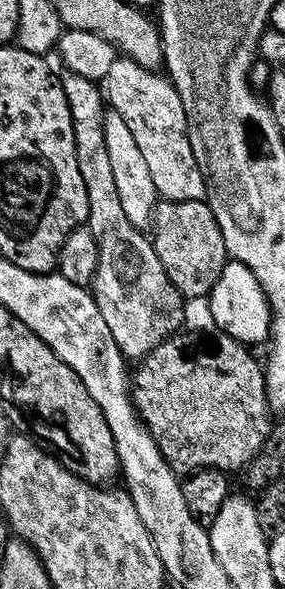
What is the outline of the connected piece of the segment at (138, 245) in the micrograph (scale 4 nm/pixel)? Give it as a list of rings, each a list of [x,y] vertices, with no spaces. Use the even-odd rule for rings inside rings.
[[[82,116],[82,120],[78,120],[78,135],[74,137],[74,141],[76,144],[82,144],[82,148],[76,148],[76,162],[80,162],[80,175],[83,176],[84,186],[88,190],[88,226],[92,230],[92,238],[96,238],[98,247],[98,266],[94,275],[92,295],[96,306],[100,306],[100,314],[104,314],[104,322],[108,322],[108,330],[112,330],[112,338],[116,338],[116,346],[120,346],[122,355],[138,362],[161,340],[168,339],[181,329],[178,327],[182,324],[184,297],[176,290],[176,286],[172,286],[168,274],[164,274],[164,266],[160,266],[160,258],[156,258],[151,237],[143,229],[133,225],[120,206],[104,132],[98,132],[94,116]]]

